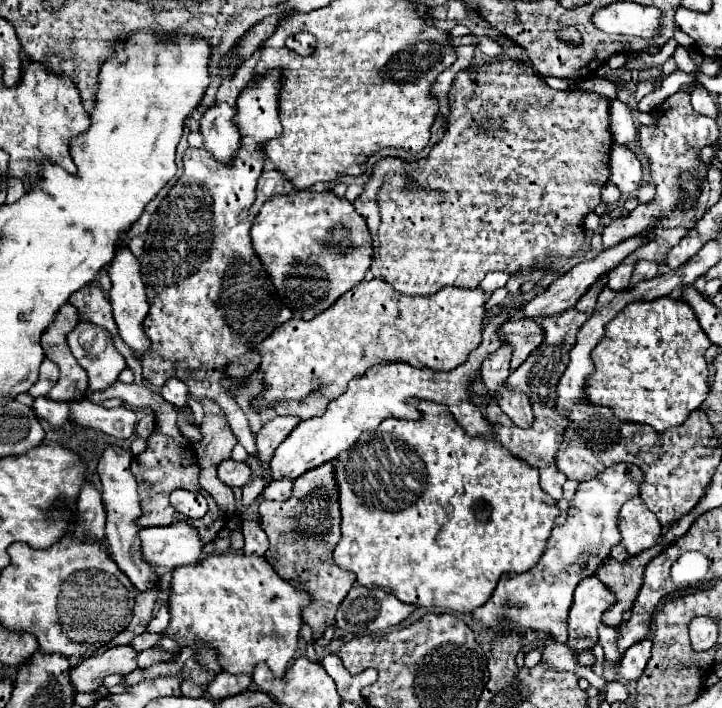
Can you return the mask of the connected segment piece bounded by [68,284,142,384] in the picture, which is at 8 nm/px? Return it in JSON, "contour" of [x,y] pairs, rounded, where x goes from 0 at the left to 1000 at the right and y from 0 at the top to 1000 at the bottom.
{"contour":[[[122,401],[116,407],[111,407],[108,412],[102,412],[94,424],[100,432],[108,435],[111,441],[111,452],[116,455],[127,455],[144,466],[152,469],[155,480],[158,480],[158,489],[161,494],[175,503],[175,511],[177,511],[177,520],[186,523],[186,531],[188,531],[188,540],[197,542],[197,517],[191,508],[183,506],[183,497],[180,492],[169,483],[169,477],[163,475],[163,466],[161,466],[161,455],[158,455],[158,446],[155,446],[155,432],[147,421],[147,415],[130,404],[130,401]]]}

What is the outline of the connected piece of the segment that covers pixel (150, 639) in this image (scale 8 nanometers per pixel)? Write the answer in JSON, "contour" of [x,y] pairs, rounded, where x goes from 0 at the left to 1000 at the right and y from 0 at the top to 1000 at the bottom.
{"contour":[[[199,893],[199,895],[188,898],[188,901],[180,907],[180,912],[183,912],[188,921],[194,921],[194,918],[202,918],[202,915],[211,915],[219,901],[222,901],[222,895],[205,895],[205,893]]]}

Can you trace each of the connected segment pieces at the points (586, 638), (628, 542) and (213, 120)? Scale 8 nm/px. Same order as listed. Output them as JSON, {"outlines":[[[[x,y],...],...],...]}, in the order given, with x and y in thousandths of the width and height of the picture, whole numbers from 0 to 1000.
{"outlines":[[[[825,814],[801,825],[787,870],[787,912],[792,918],[817,918],[828,910],[831,870],[845,853],[850,853],[850,842]]],[[[886,701],[870,706],[856,729],[856,749],[859,749],[859,768],[845,777],[845,785],[856,794],[889,780],[892,774],[909,771],[917,760],[917,740],[911,732],[895,718]]],[[[299,144],[277,167],[277,186],[283,192],[283,209],[305,229],[321,232],[332,206],[332,184],[324,175],[324,153],[313,144]]]]}

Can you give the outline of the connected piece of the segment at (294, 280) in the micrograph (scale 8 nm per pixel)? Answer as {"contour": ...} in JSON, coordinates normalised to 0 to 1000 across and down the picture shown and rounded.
{"contour":[[[416,268],[410,274],[374,280],[360,294],[346,333],[352,353],[368,376],[368,384],[385,415],[393,421],[393,429],[418,452],[432,452],[435,446],[457,435],[474,415],[501,398],[515,367],[515,336],[504,308],[490,297],[488,285],[468,280],[457,268]]]}

